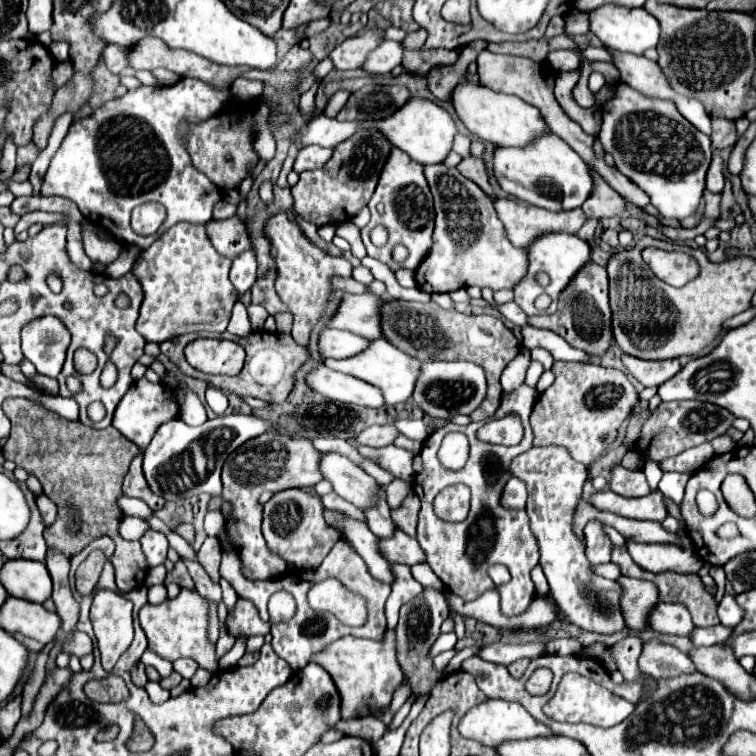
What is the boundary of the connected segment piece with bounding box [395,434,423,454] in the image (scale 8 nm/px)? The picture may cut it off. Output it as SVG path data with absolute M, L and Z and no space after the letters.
M401 434L401 436L395 440L395 446L399 446L399 448L404 448L405 450L419 454L423 444L421 442L417 442L417 440L411 440L411 438L407 438L407 436L403 436L403 434Z

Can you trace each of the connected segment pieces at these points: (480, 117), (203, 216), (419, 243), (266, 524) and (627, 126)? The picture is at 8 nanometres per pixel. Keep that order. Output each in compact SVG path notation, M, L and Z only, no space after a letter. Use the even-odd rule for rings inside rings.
M469 80L455 86L451 104L465 128L483 142L491 142L497 146L525 146L529 144L529 140L541 136L543 132L549 132L547 124L541 120L541 112L537 112L537 108L533 108L531 104L519 100L517 96L493 92Z
M183 78L175 86L143 86L139 90L127 92L121 98L103 102L91 116L79 118L71 124L69 134L63 138L59 150L49 162L49 168L43 176L43 196L63 196L77 204L81 214L95 226L103 226L119 244L133 244L141 250L147 250L159 236L139 236L133 234L129 226L131 210L145 202L157 202L165 206L167 218L161 224L161 232L179 222L189 224L205 224L211 220L211 210L217 200L221 200L221 190L207 178L197 172L185 152L181 132L181 124L195 126L215 114L227 104L229 90L213 92L213 88L205 88L199 80Z
M393 148L389 152L389 158L381 170L381 176L379 176L379 184L375 188L375 194L369 202L369 210L371 210L371 222L361 230L363 234L363 240L365 240L365 246L367 246L367 254L371 258L377 258L381 260L383 264L387 264L393 272L399 268L407 268L407 270L415 270L419 266L419 262L423 260L423 256L429 252L431 248L431 234L433 234L433 220L435 220L435 212L433 212L433 198L431 198L431 192L429 192L429 186L427 186L427 180L423 176L423 166L409 160L409 156L405 156L405 152ZM383 202L385 204L385 214L381 216L377 212L377 204ZM375 226L385 226L387 228L387 244L385 246L373 246L371 238L369 238L369 232L371 228ZM395 244L405 244L409 248L409 258L407 262L403 264L397 264L391 260L391 250Z
M283 490L275 494L263 510L263 536L273 554L281 556L287 564L301 570L317 568L339 540L339 532L329 528L323 520L323 504L319 498L305 494L303 490Z
M619 84L613 100L603 104L599 140L615 160L615 166L637 184L663 218L683 220L695 212L705 190L705 174L711 164L711 140L689 124L673 100L657 100Z

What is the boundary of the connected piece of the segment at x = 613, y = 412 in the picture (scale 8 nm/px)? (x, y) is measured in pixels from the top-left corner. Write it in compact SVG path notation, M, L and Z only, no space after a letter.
M555 362L551 372L555 374L555 382L539 396L539 400L535 402L533 412L531 412L531 426L535 432L533 444L535 446L551 446L551 444L565 446L577 462L589 464L603 454L603 450L607 448L609 442L615 440L617 428L627 418L627 414L631 412L631 408L637 400L637 390L627 380L627 376L615 368L581 364L581 362Z

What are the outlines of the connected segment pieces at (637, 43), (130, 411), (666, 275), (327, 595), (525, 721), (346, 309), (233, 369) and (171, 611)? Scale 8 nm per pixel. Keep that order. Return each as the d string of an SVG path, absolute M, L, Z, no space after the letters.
M605 4L589 14L589 30L609 48L619 52L631 52L631 54L643 54L647 48L655 48L659 44L659 22L653 18L645 8L625 8L617 4Z
M141 378L141 380L135 380L131 384L131 388L127 390L127 394L123 396L123 400L119 402L117 410L115 410L115 416L113 416L113 426L125 436L129 438L131 442L139 444L139 448L143 450L153 434L157 432L157 428L161 426L161 422L169 422L173 418L177 418L177 402L171 400L171 390L165 388L163 384L153 384L149 382L147 378Z
M645 248L643 260L651 266L653 274L671 286L685 286L699 276L699 264L693 256L683 252L667 252L659 248Z
M325 580L315 584L309 592L309 604L315 610L335 614L343 624L361 626L365 622L365 600L343 588L339 580Z
M485 700L483 704L473 706L457 726L459 734L469 740L477 740L483 746L497 746L503 740L523 740L523 738L535 738L535 736L547 736L553 734L545 724L535 722L535 718L519 704L519 702L505 702L505 700Z
M345 294L333 318L329 318L327 328L339 328L363 338L381 336L379 326L379 304L381 298L373 294Z
M195 340L187 346L187 360L205 374L235 376L243 368L245 350L231 340Z
M183 588L175 600L165 600L163 604L145 604L139 612L141 626L147 634L148 649L174 662L179 658L192 658L205 670L217 672L215 648L207 642L207 600L197 592Z

